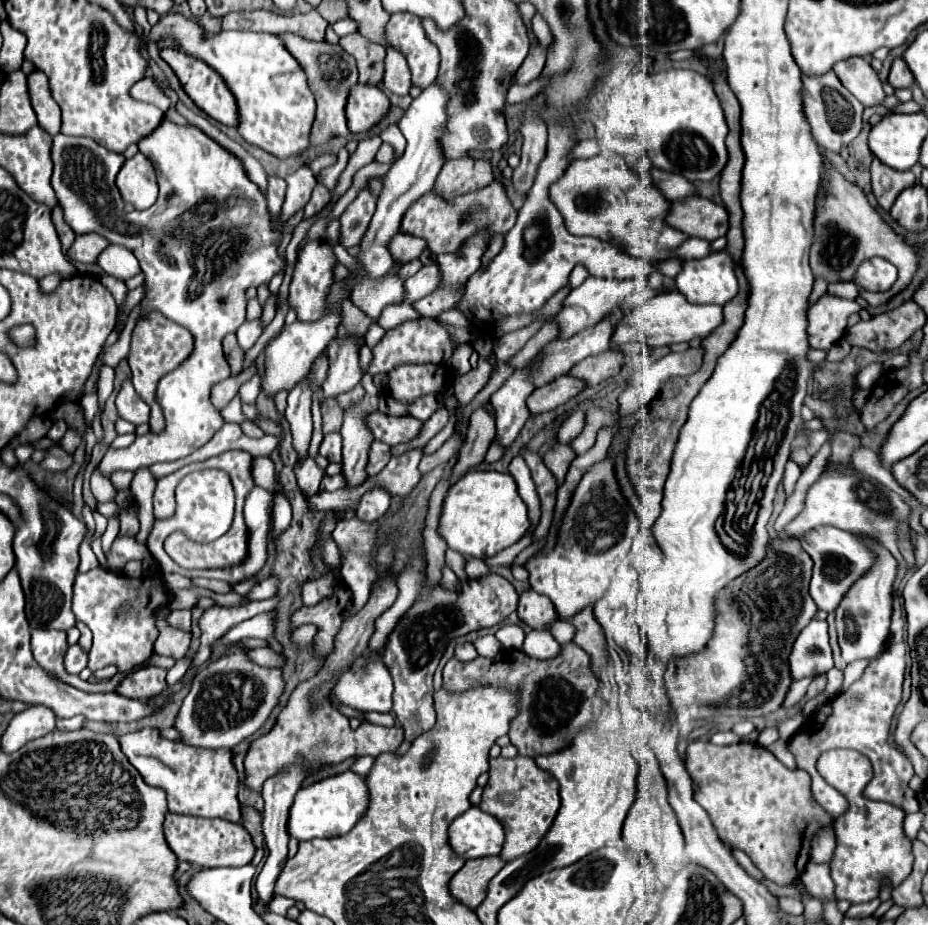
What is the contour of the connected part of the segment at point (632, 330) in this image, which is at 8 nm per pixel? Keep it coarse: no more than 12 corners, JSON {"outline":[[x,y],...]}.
{"outline":[[658,295],[618,323],[612,345],[708,337],[722,307]]}

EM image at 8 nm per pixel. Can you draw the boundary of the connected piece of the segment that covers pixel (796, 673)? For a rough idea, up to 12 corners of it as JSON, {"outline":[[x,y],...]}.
{"outline":[[810,621],[788,657],[792,681],[834,667],[826,621]]}

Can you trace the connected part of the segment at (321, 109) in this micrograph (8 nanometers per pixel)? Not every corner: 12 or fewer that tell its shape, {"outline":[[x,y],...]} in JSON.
{"outline":[[278,35],[316,97],[312,143],[348,135],[352,55],[328,41]]}

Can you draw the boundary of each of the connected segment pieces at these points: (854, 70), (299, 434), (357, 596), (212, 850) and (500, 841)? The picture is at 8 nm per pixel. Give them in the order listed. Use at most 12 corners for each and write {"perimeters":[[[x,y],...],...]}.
{"perimeters":[[[866,57],[834,65],[842,85],[864,105],[882,105],[886,93]],[[328,357],[290,391],[286,419],[298,457],[308,457],[314,387],[326,381]],[[338,521],[332,538],[342,551],[342,579],[353,593],[354,617],[378,577],[370,567],[376,523]],[[168,813],[180,861],[242,867],[254,845],[240,823]],[[470,807],[448,827],[468,861],[500,855],[504,829]]]}

